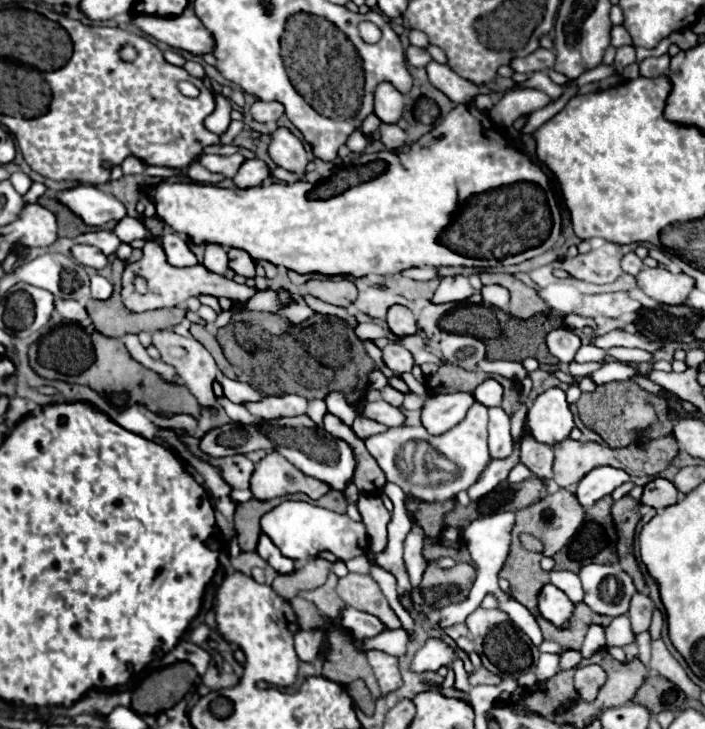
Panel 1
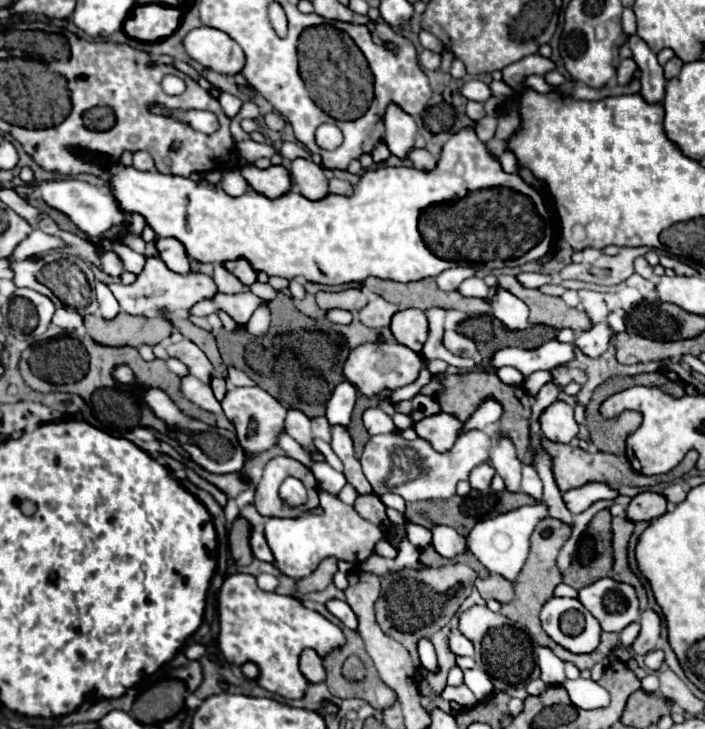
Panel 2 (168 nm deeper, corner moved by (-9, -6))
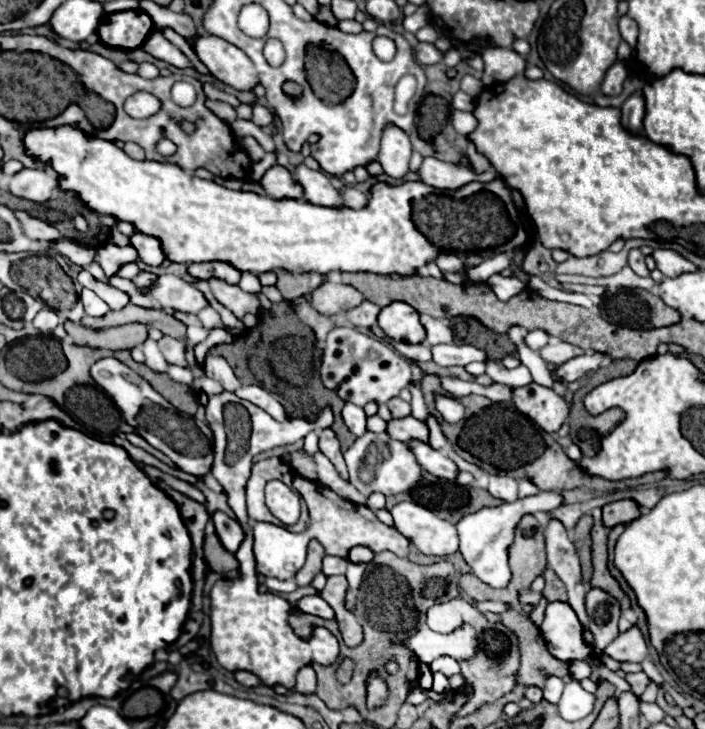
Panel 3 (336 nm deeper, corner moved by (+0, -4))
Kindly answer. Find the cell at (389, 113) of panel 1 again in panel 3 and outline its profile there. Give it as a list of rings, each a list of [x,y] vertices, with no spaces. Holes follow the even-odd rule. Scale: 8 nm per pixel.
[[[387,126],[381,138],[379,150],[379,164],[383,172],[391,178],[403,178],[409,172],[409,158],[411,158],[411,142],[405,132],[397,126]]]

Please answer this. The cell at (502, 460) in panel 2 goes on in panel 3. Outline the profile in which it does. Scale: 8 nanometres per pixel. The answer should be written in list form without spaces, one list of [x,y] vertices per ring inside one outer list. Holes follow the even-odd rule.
[[[491,476],[487,490],[491,496],[495,496],[503,502],[517,500],[517,480],[513,480],[509,476]]]

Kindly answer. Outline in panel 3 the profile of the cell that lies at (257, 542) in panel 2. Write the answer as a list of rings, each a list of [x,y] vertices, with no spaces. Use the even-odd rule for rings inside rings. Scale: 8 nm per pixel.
[[[213,512],[211,520],[215,524],[215,534],[221,540],[221,546],[229,552],[235,552],[243,540],[243,532],[241,532],[241,526],[237,524],[237,520],[229,518],[223,512]]]

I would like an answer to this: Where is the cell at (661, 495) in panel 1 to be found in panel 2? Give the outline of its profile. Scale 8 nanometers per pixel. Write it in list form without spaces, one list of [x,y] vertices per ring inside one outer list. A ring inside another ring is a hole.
[[[642,492],[636,498],[632,498],[626,516],[632,522],[642,522],[642,520],[654,520],[662,514],[666,514],[666,504],[668,500],[664,498],[664,494],[658,492]]]

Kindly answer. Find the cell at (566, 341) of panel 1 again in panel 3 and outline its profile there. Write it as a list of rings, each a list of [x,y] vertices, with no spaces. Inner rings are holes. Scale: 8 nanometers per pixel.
[[[435,344],[431,346],[433,362],[439,366],[465,366],[469,362],[485,362],[487,354],[467,344]]]

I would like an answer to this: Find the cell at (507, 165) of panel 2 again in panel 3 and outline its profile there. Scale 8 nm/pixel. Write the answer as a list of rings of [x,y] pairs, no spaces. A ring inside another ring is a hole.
[[[425,158],[419,170],[419,176],[425,184],[439,188],[439,190],[457,190],[469,182],[479,181],[488,183],[497,177],[496,171],[491,168],[483,174],[475,174],[471,168],[461,164],[449,164],[437,158]]]

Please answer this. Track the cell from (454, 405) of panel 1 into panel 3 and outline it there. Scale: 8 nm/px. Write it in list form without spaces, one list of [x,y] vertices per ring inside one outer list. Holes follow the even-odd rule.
[[[407,416],[407,418],[391,418],[387,422],[387,434],[393,438],[393,440],[399,440],[399,442],[407,442],[407,440],[421,440],[421,442],[427,442],[427,436],[429,436],[429,430],[423,422],[415,420],[413,416]]]

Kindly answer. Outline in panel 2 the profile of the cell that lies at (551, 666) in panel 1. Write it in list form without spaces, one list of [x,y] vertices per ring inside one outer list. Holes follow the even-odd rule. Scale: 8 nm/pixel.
[[[566,680],[564,688],[570,694],[570,700],[574,706],[582,710],[592,710],[606,706],[610,702],[610,694],[596,682],[584,682],[584,680]]]

